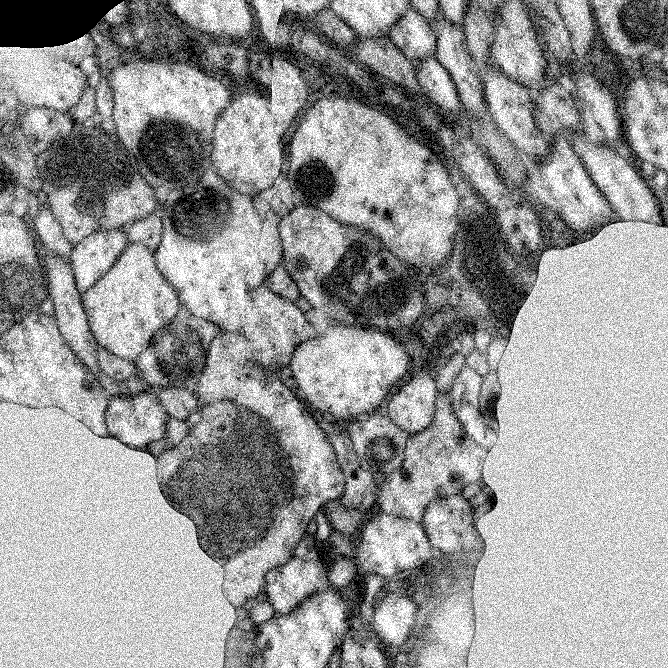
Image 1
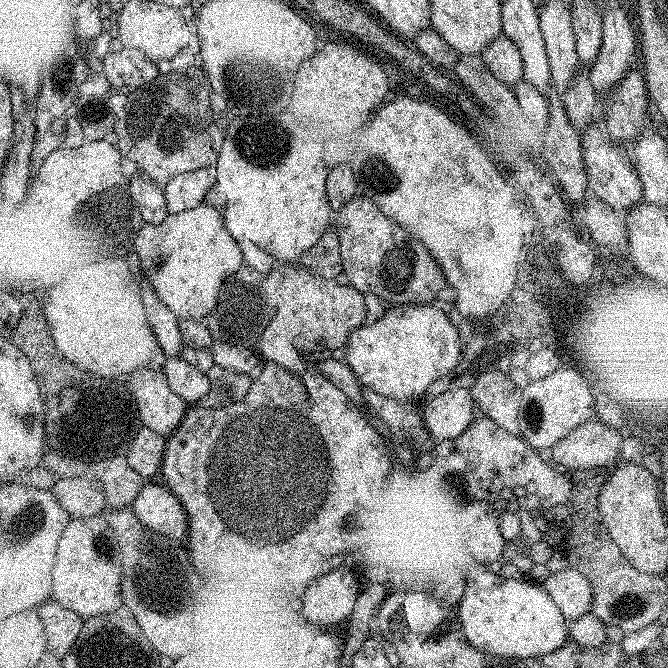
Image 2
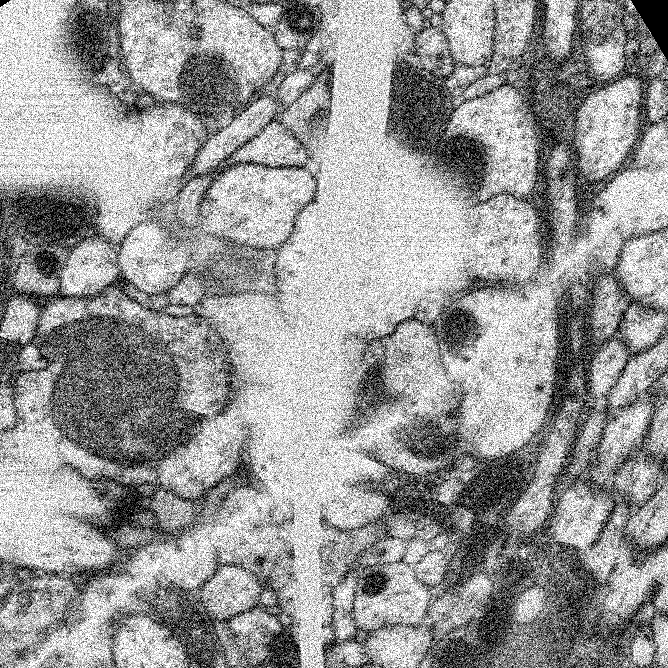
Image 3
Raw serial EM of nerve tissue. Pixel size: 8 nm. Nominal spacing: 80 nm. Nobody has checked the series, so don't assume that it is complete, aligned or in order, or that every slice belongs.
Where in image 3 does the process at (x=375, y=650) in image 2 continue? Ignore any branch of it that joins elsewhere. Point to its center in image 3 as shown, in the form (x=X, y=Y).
(x=31, y=606)

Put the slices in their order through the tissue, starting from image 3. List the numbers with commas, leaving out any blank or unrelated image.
3, 1, 2

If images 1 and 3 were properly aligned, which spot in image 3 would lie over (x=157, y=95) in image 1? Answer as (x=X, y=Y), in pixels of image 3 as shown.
(x=499, y=135)

